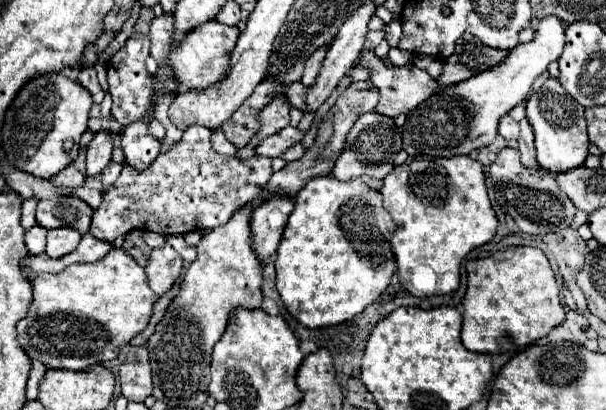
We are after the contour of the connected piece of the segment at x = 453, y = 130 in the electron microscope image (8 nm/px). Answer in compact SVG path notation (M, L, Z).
M547 16L539 22L539 28L535 32L535 40L529 42L529 44L519 44L515 46L509 56L505 58L503 64L495 66L493 70L487 70L487 72L481 72L477 76L471 76L469 80L463 80L459 84L453 84L453 86L447 86L445 90L441 90L439 94L431 96L427 102L419 104L415 110L407 112L407 120L403 124L403 130L401 130L401 136L403 136L403 150L409 154L409 158L451 158L451 156L457 156L457 154L469 154L471 150L479 150L479 148L485 148L489 146L495 136L497 136L497 126L499 126L499 118L503 114L507 114L513 106L517 106L519 102L527 100L527 94L531 90L531 84L533 80L543 74L547 70L547 66L557 60L563 52L563 46L565 46L565 24L559 20L559 18L553 18L553 16Z

